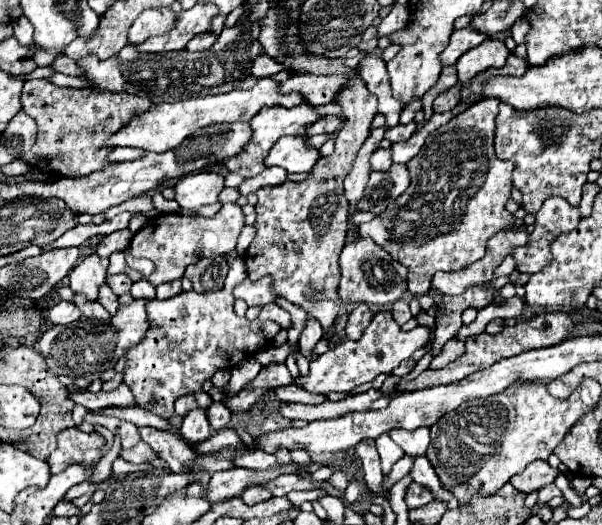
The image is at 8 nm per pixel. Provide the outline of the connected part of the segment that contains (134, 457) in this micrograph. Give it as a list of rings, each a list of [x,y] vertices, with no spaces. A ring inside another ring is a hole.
[[[139,441],[139,443],[137,443],[135,447],[131,447],[131,449],[123,449],[123,451],[121,451],[121,457],[123,457],[125,461],[129,461],[129,463],[135,463],[135,465],[145,463],[145,461],[151,461],[151,459],[157,459],[155,451],[151,451],[151,447],[147,447],[147,443],[143,443],[143,441]]]

